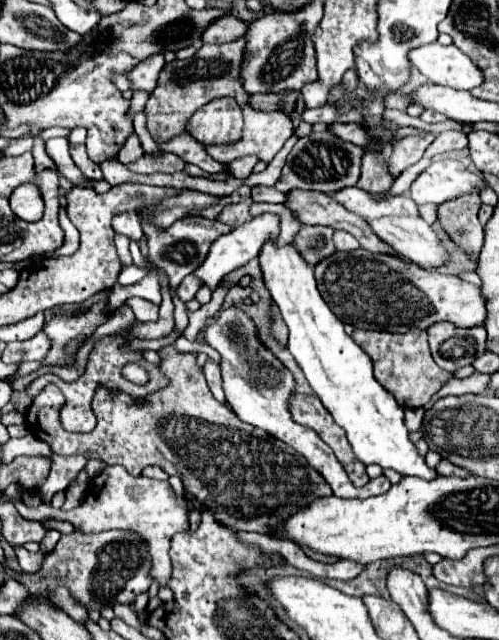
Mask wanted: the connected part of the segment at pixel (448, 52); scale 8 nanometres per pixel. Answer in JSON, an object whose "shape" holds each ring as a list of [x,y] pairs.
{"shape":[[[439,42],[409,52],[409,62],[427,80],[455,90],[471,90],[483,82],[479,68],[463,56],[457,46],[441,46]]]}

